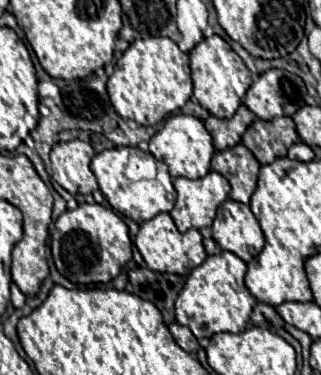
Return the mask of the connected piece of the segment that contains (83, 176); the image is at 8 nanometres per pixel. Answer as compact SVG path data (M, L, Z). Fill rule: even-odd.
M82 140L54 144L50 152L52 178L72 196L92 194L98 188L96 176L90 170L90 160L94 158L94 154L96 152L92 150L92 146Z

